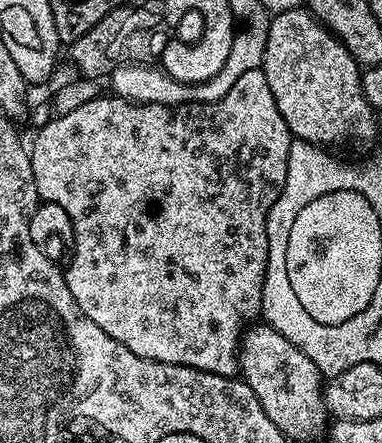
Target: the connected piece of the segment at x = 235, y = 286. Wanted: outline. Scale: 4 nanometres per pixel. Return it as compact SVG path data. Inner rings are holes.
M261 68L253 70L252 72L244 72L244 76L240 76L240 80L236 80L236 84L232 84L232 88L228 88L228 92L224 97L215 102L188 102L181 106L165 106L159 102L130 102L126 98L119 98L117 96L109 97L110 98L108 98L108 96L101 96L90 100L88 103L81 105L80 108L68 112L67 115L57 115L57 117L53 119L55 122L44 123L43 126L39 128L38 135L34 138L34 146L31 145L29 147L32 176L34 177L39 199L43 202L60 204L60 208L64 208L64 212L68 212L68 220L74 229L74 237L72 239L74 255L70 258L70 267L65 267L64 270L66 283L68 284L68 292L72 292L72 300L76 300L80 312L84 312L84 316L88 316L88 320L92 320L92 324L96 324L96 328L108 332L108 336L112 336L112 340L124 344L124 348L128 348L128 352L136 352L136 356L147 358L153 362L191 366L197 370L212 372L216 376L233 378L239 373L238 352L242 335L247 329L248 324L253 323L262 313L262 289L264 288L266 265L268 264L268 228L266 225L268 224L268 216L270 215L272 204L278 199L286 183L288 152L290 151L290 143L292 141L288 124L284 124L284 116L280 116L280 108L276 108L276 100L272 97L272 88L268 88L268 80L264 76L264 72Z

